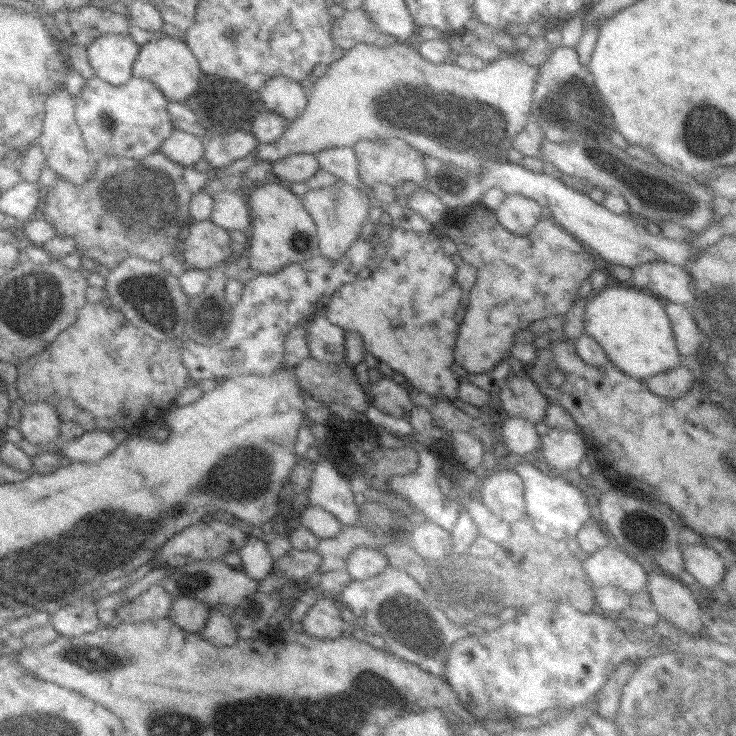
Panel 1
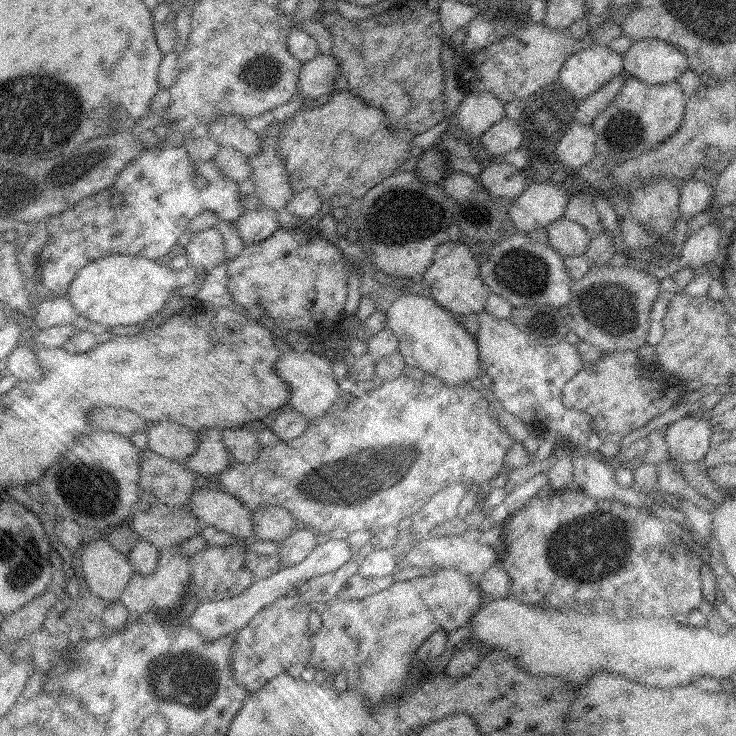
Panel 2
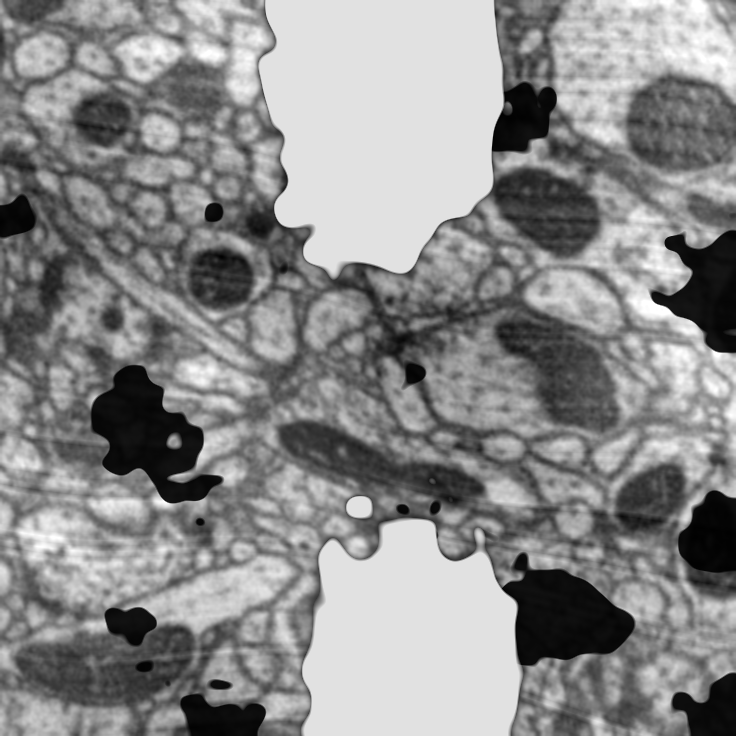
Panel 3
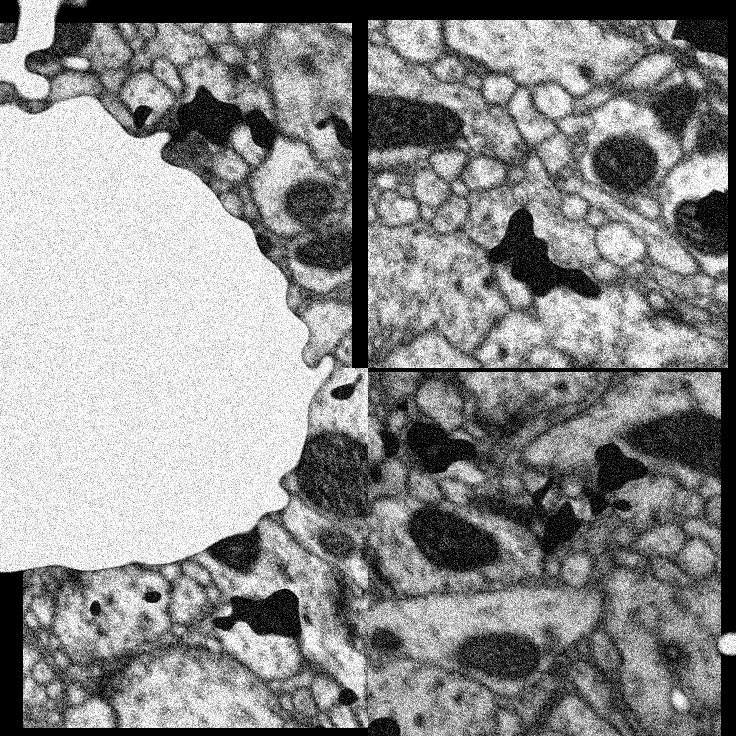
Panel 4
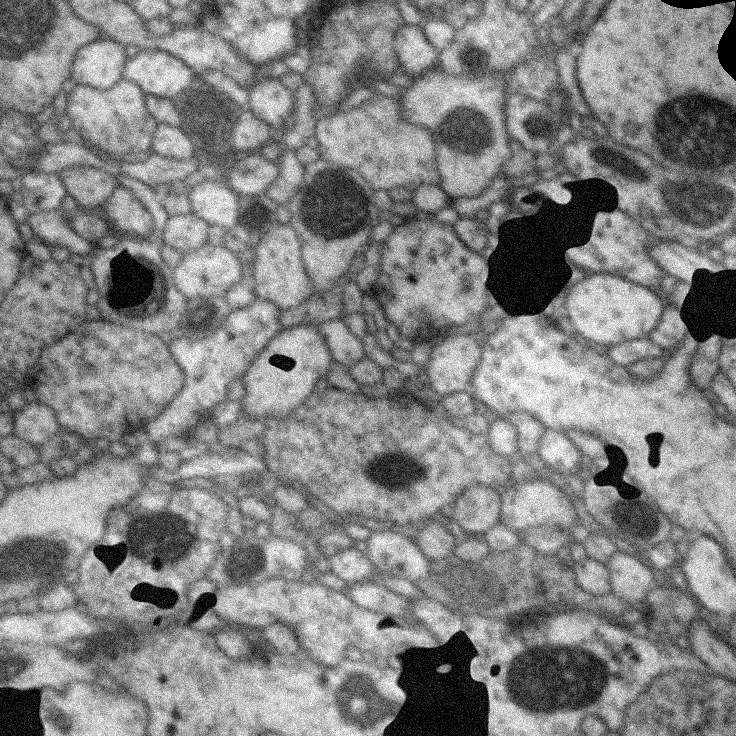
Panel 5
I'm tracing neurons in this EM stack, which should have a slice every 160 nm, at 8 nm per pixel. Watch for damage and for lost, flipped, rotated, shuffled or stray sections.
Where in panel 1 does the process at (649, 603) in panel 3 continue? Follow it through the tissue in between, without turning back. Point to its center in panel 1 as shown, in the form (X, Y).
(611, 567)

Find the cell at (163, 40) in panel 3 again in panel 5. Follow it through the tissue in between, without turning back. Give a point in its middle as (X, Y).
(161, 75)

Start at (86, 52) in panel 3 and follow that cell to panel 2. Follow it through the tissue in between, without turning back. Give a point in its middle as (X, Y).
(588, 108)

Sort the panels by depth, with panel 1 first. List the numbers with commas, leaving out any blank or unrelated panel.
1, 5, 2, 4, 3

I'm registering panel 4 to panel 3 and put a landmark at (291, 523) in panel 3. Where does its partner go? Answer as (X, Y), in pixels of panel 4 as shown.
(630, 534)

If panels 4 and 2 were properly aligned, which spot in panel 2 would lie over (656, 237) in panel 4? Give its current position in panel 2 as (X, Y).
(67, 571)

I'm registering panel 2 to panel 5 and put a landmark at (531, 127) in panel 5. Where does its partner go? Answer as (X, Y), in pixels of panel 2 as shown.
(202, 128)

